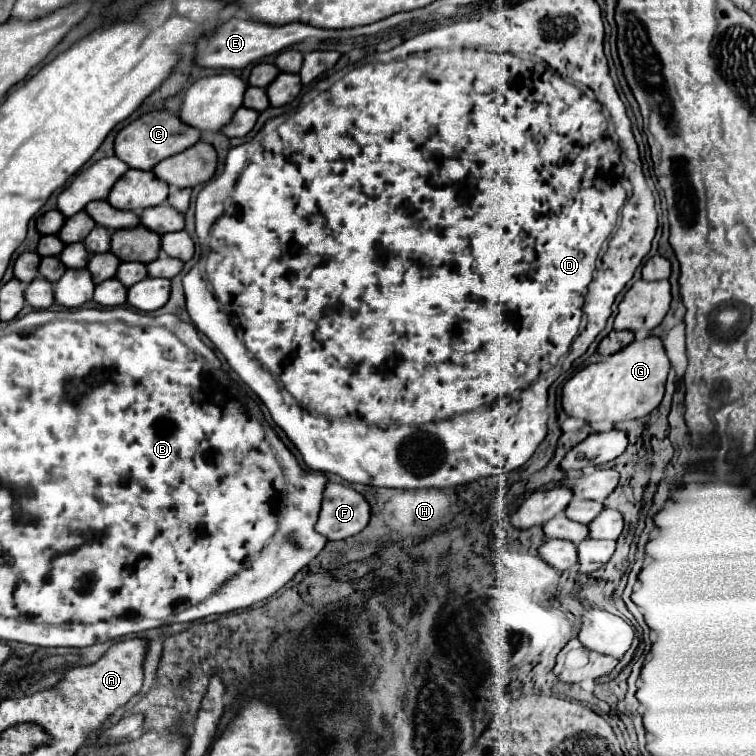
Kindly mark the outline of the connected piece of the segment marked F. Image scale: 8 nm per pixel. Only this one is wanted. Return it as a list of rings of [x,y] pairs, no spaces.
[[[326,483],[316,531],[330,541],[360,533],[370,519],[370,505],[362,493],[342,483]]]

